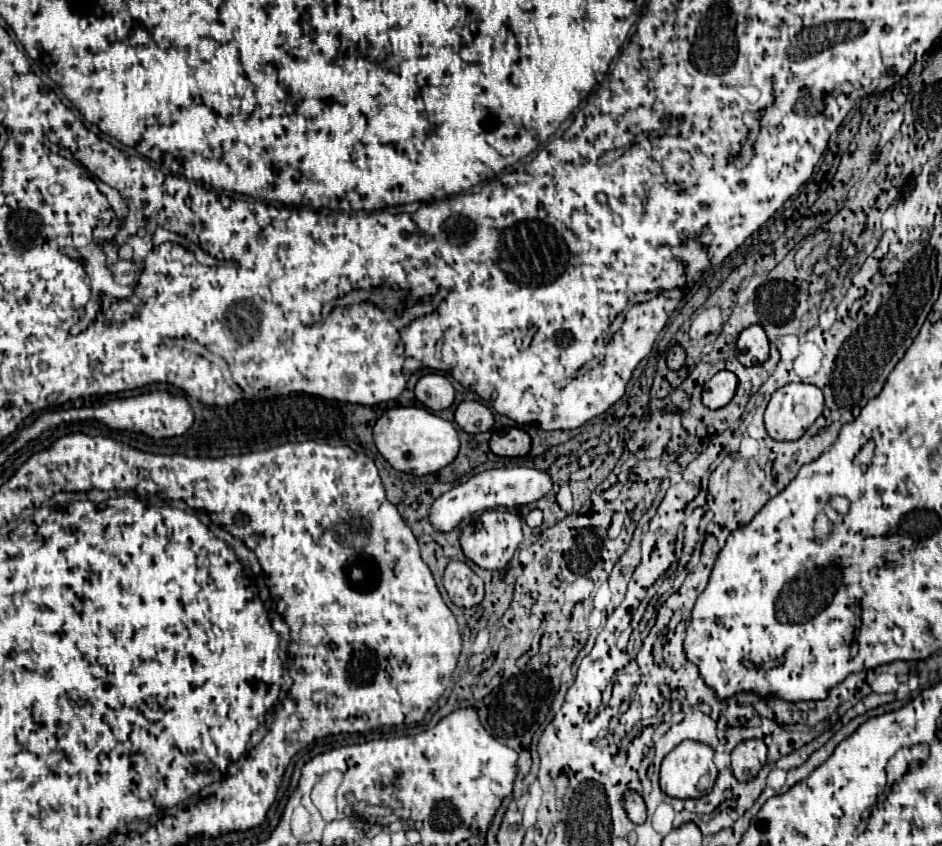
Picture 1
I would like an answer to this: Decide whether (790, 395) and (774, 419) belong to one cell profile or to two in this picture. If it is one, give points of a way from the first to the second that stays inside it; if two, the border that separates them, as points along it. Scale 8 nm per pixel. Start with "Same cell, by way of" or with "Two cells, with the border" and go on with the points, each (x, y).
Same cell, by way of (778, 419)

